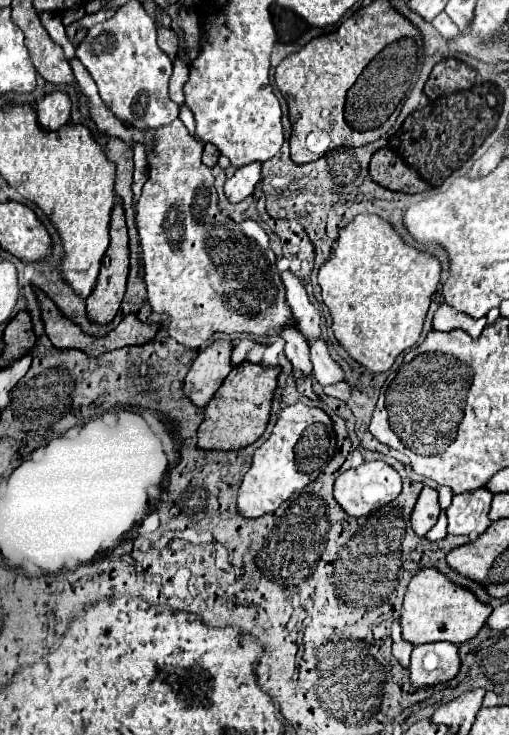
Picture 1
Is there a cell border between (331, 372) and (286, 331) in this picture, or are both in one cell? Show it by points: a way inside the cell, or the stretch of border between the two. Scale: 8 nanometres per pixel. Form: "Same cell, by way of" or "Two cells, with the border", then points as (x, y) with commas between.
Two cells, with the border (309, 340), (308, 343), (310, 346), (312, 372)

